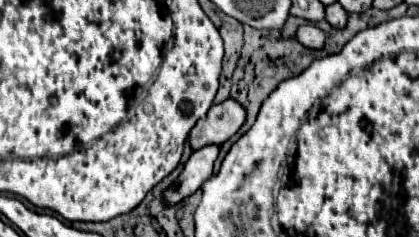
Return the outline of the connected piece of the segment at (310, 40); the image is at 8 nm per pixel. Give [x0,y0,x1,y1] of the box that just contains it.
[296,24,324,48]

